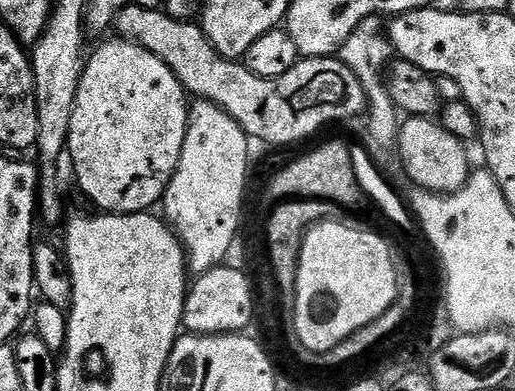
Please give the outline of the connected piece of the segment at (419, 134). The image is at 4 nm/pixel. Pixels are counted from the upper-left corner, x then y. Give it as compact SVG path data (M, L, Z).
M410 117L405 121L406 124L402 123L397 128L396 149L406 155L406 167L410 167L413 186L439 193L461 190L472 174L470 155L465 147L467 144L442 127L441 122L434 120L433 123L430 117Z

